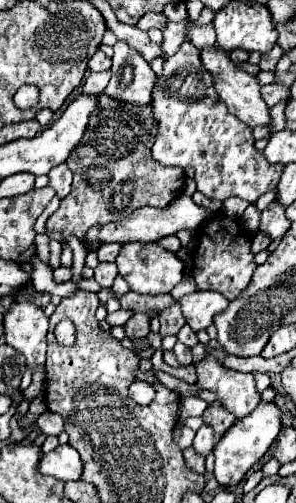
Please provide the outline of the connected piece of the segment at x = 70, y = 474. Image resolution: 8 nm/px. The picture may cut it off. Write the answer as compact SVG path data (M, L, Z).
M58 445L54 451L44 453L40 459L40 473L60 481L78 481L82 475L82 459L70 445Z

